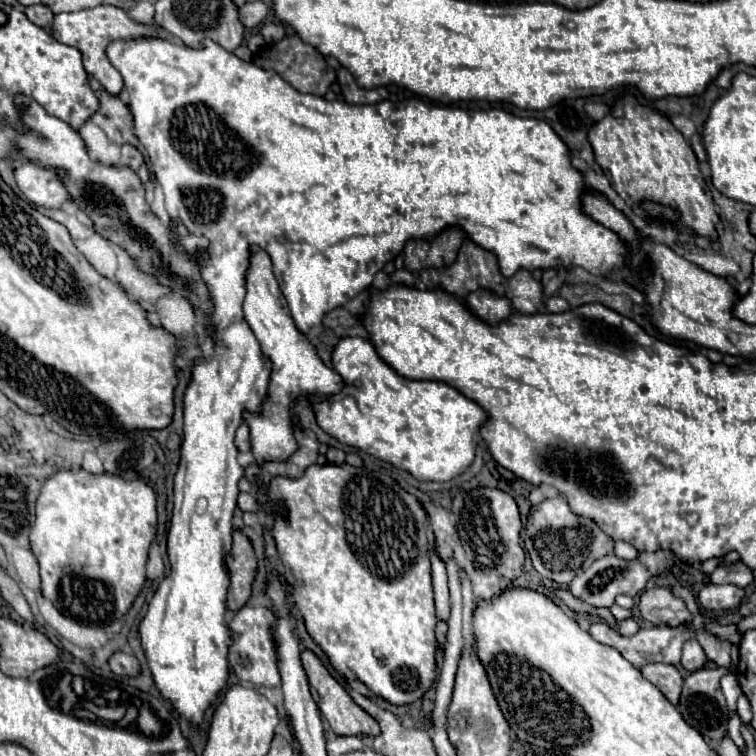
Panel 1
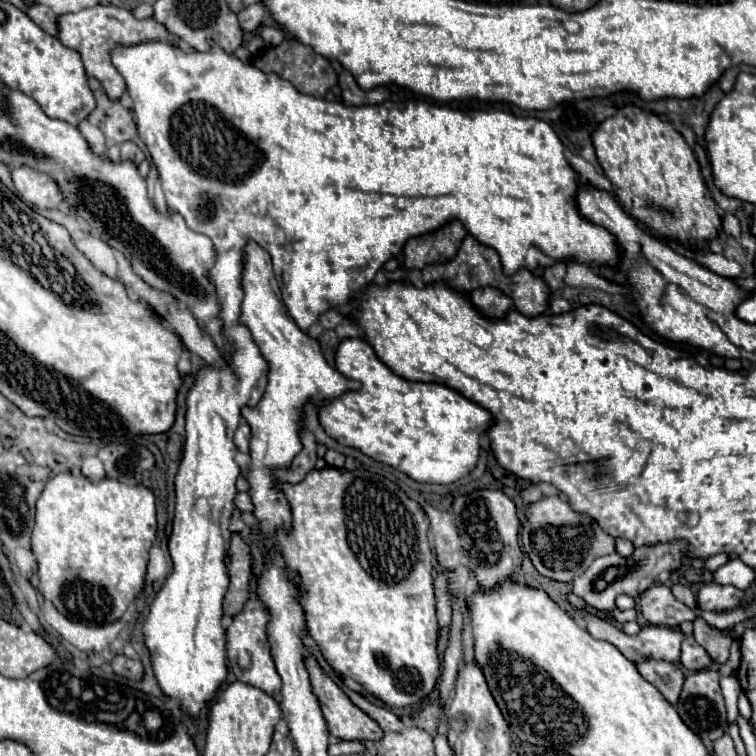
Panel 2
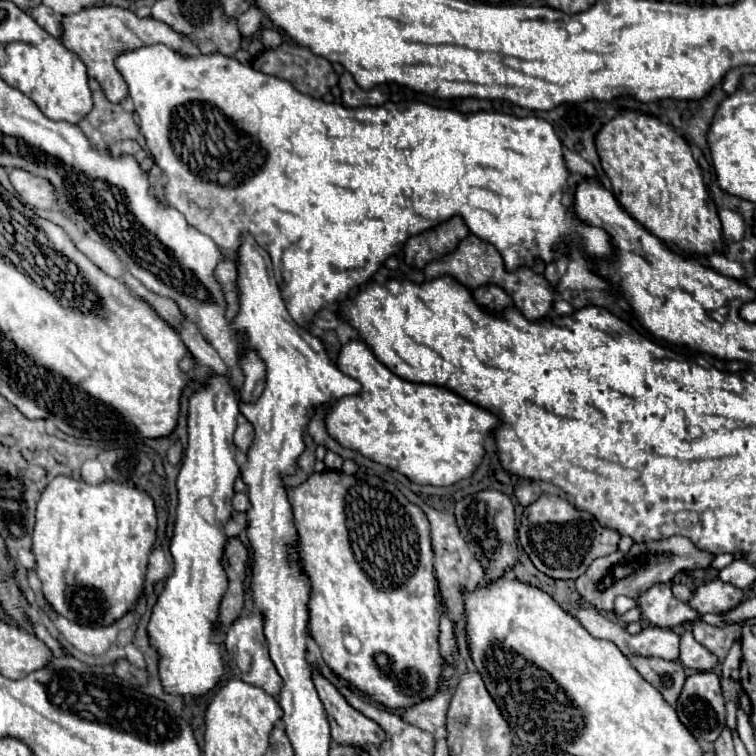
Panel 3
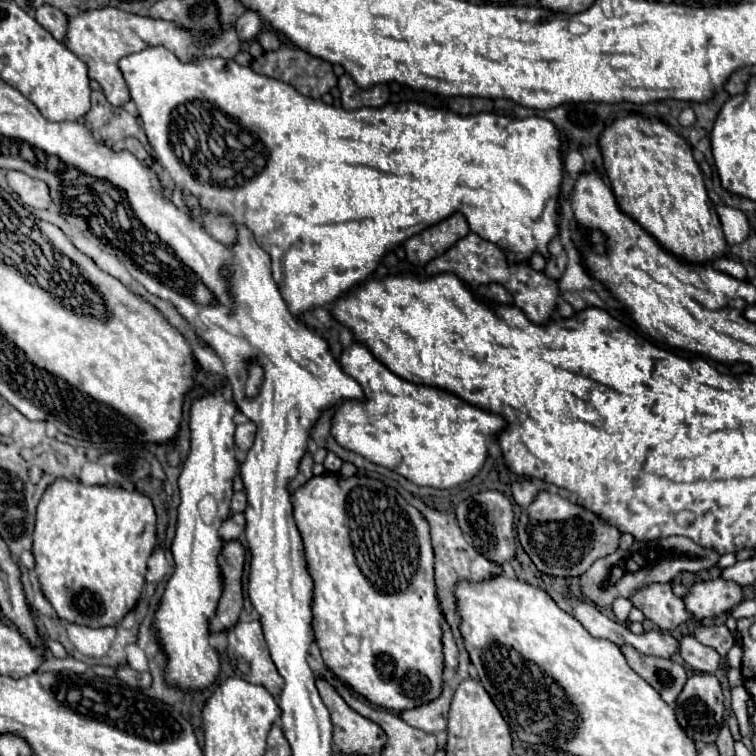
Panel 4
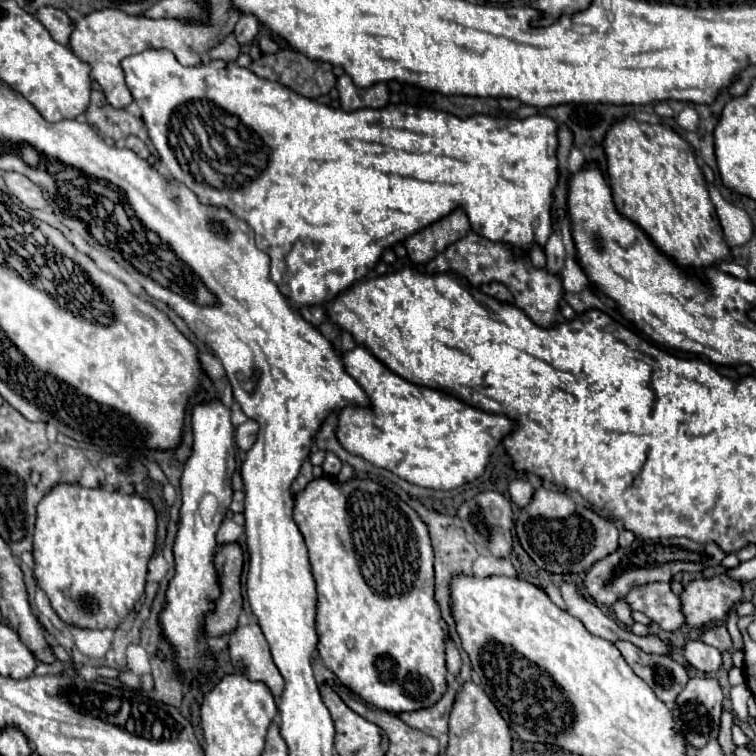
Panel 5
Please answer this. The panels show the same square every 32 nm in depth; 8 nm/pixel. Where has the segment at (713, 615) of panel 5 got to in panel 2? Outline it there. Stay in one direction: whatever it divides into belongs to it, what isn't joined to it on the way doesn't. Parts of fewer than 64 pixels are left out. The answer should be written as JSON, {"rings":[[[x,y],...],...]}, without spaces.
{"rings":[[[710,582],[702,586],[696,594],[696,602],[700,610],[712,610],[712,612],[726,612],[740,608],[744,598],[744,592],[736,586],[722,586],[716,582]]]}

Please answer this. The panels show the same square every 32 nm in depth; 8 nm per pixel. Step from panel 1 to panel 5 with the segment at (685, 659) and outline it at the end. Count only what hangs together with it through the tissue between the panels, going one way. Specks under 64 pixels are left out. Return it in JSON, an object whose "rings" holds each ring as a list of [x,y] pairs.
{"rings":[[[686,640],[684,658],[692,668],[706,674],[714,674],[722,664],[722,654],[716,648],[702,644],[698,640]]]}

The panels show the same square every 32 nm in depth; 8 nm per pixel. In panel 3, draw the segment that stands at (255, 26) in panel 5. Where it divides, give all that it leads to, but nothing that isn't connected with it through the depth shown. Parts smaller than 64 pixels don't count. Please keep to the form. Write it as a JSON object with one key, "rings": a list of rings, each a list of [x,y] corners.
{"rings":[[[250,6],[244,14],[238,16],[238,28],[242,32],[242,36],[252,36],[260,30],[260,22],[262,22],[264,12],[258,6]]]}

